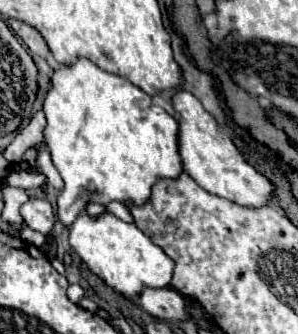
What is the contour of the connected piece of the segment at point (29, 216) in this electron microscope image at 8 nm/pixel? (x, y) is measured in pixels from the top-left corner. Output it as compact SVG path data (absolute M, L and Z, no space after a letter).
M31 197L23 207L21 207L21 217L31 227L33 231L39 231L47 235L53 225L55 225L55 213L53 207L45 197Z

